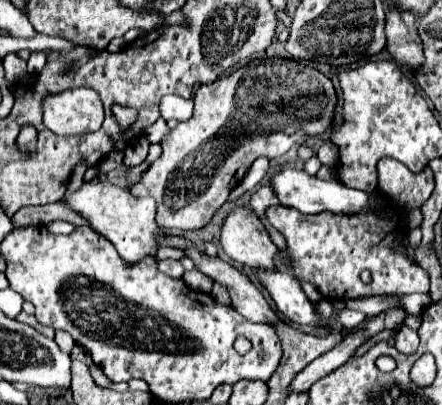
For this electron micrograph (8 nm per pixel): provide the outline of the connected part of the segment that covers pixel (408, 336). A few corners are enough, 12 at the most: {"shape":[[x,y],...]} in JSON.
{"shape":[[404,326],[396,334],[396,348],[414,354],[420,340],[414,330]]}

